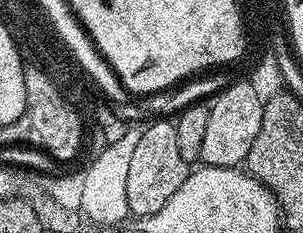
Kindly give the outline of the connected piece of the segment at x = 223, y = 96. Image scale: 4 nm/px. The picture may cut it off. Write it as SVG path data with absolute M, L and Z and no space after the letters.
M243 78L238 84L232 84L216 93L209 104L209 119L203 137L200 163L211 168L236 168L244 165L259 135L259 126L263 123L263 100L255 94L250 81Z

